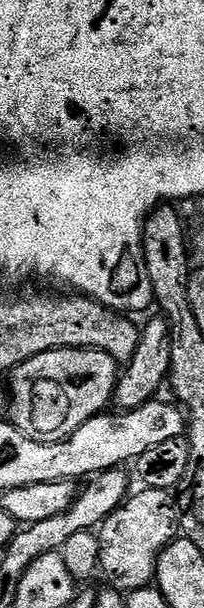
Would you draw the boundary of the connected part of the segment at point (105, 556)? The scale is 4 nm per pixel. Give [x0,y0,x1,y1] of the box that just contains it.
[96,488,178,592]

